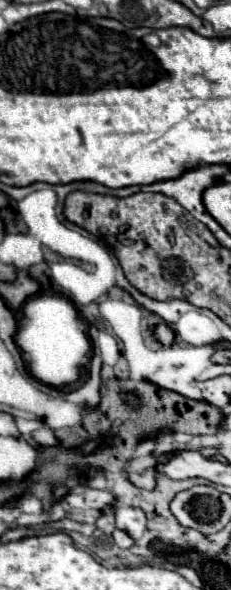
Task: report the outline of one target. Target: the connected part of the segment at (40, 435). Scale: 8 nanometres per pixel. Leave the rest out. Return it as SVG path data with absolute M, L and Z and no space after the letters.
M43 427L43 429L35 431L35 433L33 433L33 439L35 439L37 443L41 443L41 445L55 445L55 443L57 443L57 437L53 435L53 431L51 431L49 427Z

